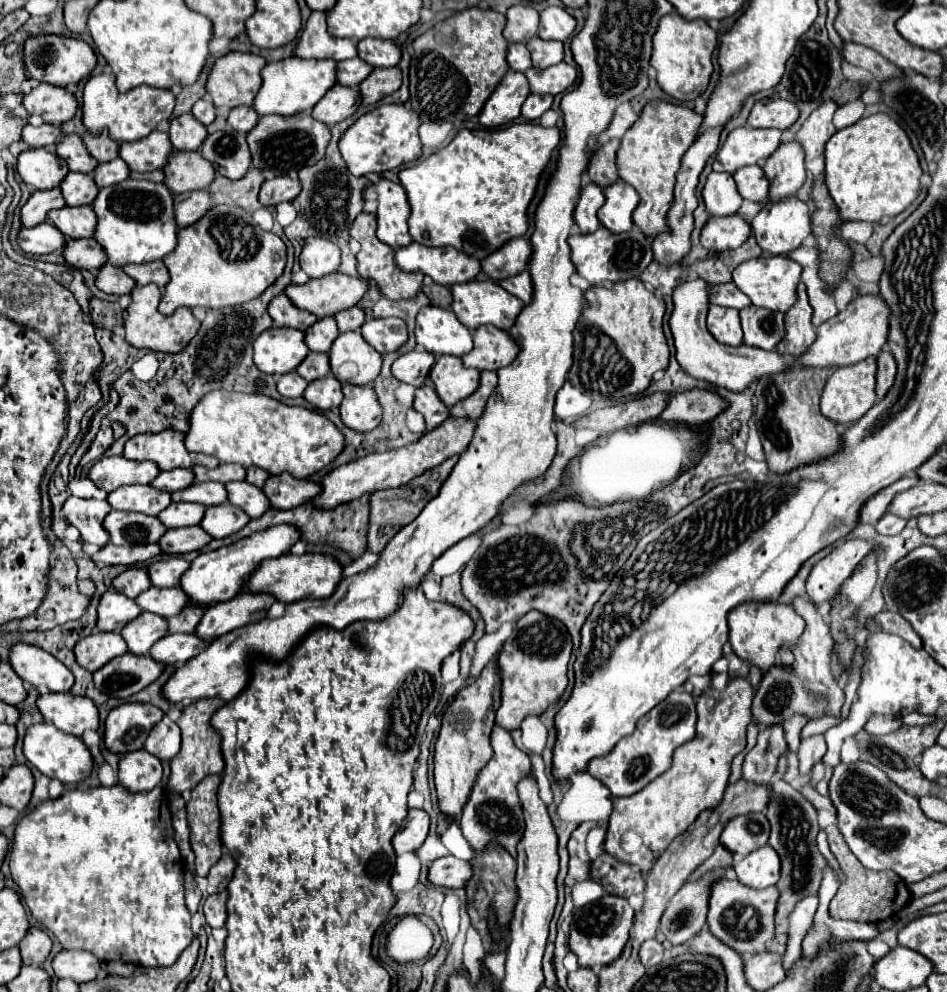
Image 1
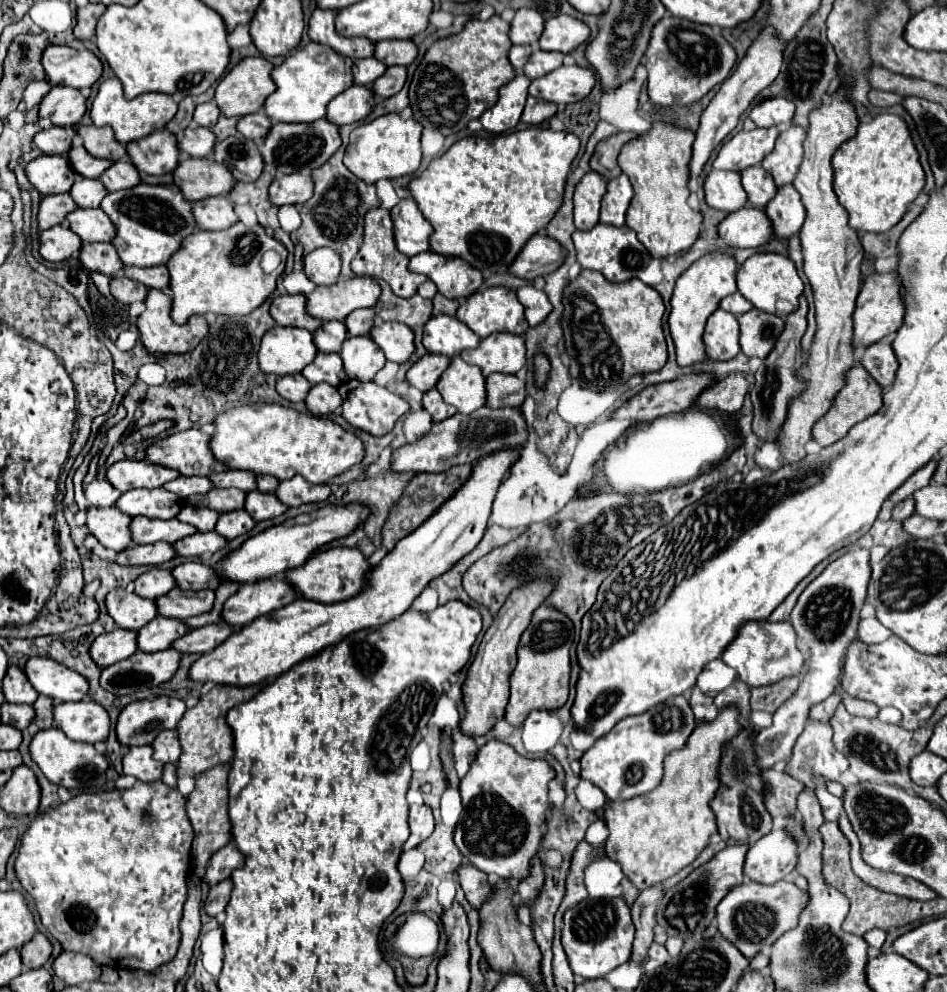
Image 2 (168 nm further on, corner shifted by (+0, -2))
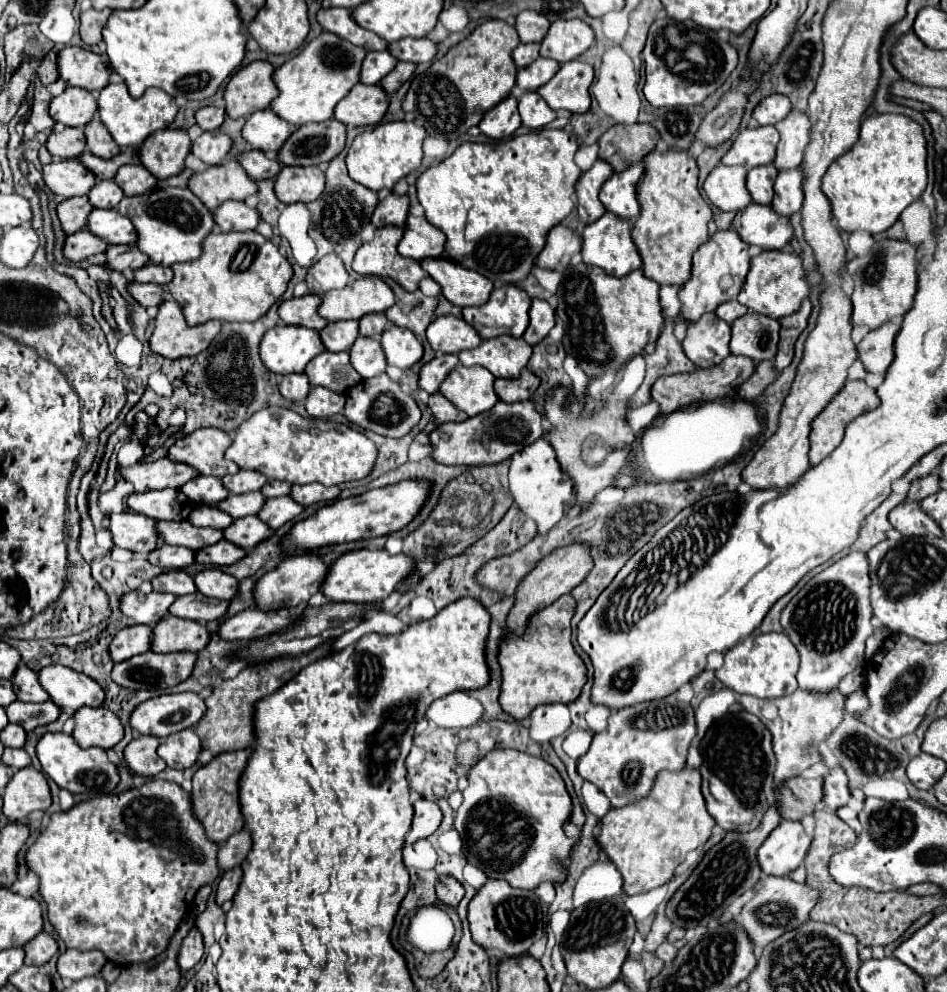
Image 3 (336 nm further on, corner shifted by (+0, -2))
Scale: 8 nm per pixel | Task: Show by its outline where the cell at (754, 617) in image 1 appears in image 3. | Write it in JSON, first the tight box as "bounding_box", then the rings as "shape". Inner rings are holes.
{"bounding_box":[716,632,800,698],"shape":[[[768,632],[744,638],[738,646],[734,646],[734,650],[728,650],[724,654],[722,668],[716,670],[716,676],[724,686],[732,688],[738,694],[750,694],[758,698],[778,698],[784,694],[792,694],[798,688],[796,684],[798,666],[800,656],[798,650],[792,646],[788,634]]]}

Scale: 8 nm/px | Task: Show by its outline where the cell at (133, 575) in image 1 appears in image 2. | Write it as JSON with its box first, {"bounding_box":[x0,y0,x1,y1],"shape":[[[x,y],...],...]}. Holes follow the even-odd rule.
{"bounding_box":[134,568,176,598],"shape":[[[152,568],[134,580],[134,592],[144,598],[158,598],[172,588],[176,588],[176,582],[168,568]]]}

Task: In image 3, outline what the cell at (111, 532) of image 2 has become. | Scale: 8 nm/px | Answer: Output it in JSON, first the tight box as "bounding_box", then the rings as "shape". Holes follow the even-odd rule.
{"bounding_box":[108,512,158,552],"shape":[[[120,512],[108,516],[108,530],[114,546],[132,552],[150,552],[156,548],[158,538],[154,536],[154,520],[136,512]]]}

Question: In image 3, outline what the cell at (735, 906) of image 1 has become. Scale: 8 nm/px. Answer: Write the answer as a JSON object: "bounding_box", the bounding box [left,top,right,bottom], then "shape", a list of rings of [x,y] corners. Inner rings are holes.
{"bounding_box":[732,876,818,948],"shape":[[[766,876],[766,878],[760,878],[760,888],[754,892],[752,900],[742,906],[742,912],[734,916],[732,922],[742,926],[742,930],[748,934],[754,946],[764,948],[784,932],[794,930],[794,926],[800,926],[802,922],[806,922],[816,900],[818,900],[818,890],[806,884],[798,884],[788,876],[782,876],[782,878]]]}

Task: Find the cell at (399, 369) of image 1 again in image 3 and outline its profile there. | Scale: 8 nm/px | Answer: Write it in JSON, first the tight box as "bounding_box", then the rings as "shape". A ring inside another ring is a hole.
{"bounding_box":[418,354,458,394],"shape":[[[442,354],[442,356],[432,358],[430,362],[426,362],[426,364],[420,368],[418,386],[420,386],[422,390],[426,390],[428,394],[438,392],[442,380],[448,376],[448,372],[450,372],[456,364],[458,364],[458,356],[456,356],[456,354]]]}

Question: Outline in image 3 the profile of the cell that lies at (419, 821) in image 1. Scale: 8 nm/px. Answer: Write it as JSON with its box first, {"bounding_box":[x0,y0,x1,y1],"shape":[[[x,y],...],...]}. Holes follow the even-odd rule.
{"bounding_box":[406,798,442,844],"shape":[[[424,798],[414,802],[414,820],[412,820],[410,832],[406,834],[406,844],[428,838],[438,830],[440,822],[442,822],[442,812],[434,802]]]}

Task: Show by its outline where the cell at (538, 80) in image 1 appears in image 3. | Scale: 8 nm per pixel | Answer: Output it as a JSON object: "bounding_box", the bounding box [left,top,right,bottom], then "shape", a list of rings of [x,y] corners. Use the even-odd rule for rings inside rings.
{"bounding_box":[536,60,594,112],"shape":[[[572,60],[562,64],[550,82],[536,92],[548,102],[550,108],[586,112],[590,108],[590,84],[594,70],[584,60]]]}

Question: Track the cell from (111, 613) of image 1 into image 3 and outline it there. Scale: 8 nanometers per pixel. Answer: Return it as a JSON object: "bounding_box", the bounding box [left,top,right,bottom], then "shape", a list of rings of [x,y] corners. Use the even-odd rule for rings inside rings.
{"bounding_box":[120,592,174,626],"shape":[[[126,592],[120,596],[120,612],[136,624],[154,626],[154,622],[158,622],[158,618],[162,618],[168,612],[168,606],[174,602],[174,598],[174,594],[160,592]]]}

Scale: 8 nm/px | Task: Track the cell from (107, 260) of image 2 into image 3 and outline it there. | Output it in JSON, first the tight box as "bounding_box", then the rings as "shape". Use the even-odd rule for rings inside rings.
{"bounding_box":[106,246,148,272],"shape":[[[108,246],[106,250],[106,268],[124,272],[124,270],[138,270],[148,262],[148,258],[136,250],[136,246]]]}

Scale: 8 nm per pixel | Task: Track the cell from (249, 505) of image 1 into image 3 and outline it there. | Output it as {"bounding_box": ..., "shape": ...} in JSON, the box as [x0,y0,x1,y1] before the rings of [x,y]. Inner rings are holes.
{"bounding_box":[258,496,302,528],"shape":[[[290,496],[266,498],[262,510],[258,512],[258,518],[262,522],[266,522],[270,528],[280,528],[282,524],[286,524],[288,520],[292,520],[300,512],[302,512],[302,506],[294,504],[294,500]]]}

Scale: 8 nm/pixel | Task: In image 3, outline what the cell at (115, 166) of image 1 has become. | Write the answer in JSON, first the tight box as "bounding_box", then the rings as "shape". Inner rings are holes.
{"bounding_box":[114,166,156,196],"shape":[[[122,166],[114,178],[114,182],[124,190],[126,196],[146,194],[156,188],[156,178],[142,166]]]}

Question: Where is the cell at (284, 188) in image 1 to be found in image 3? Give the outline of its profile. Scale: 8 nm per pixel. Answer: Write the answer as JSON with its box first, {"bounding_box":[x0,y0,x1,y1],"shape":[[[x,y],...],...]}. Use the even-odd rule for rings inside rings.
{"bounding_box":[274,166,324,204],"shape":[[[284,166],[276,178],[274,192],[284,204],[314,202],[324,190],[324,172],[316,166]]]}

